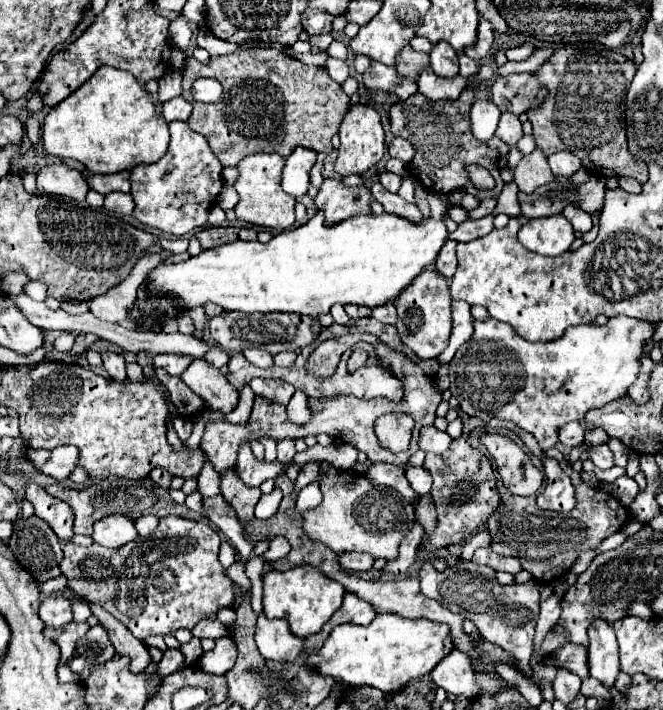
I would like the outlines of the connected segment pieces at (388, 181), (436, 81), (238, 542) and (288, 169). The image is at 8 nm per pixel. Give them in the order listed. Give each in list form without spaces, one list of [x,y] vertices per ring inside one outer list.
[[[392,172],[380,174],[378,180],[380,180],[380,184],[382,184],[386,190],[390,190],[390,192],[398,192],[398,188],[400,188],[400,184],[402,184],[402,178],[396,176],[396,174],[392,174]]]
[[[424,68],[420,74],[420,94],[426,96],[430,102],[440,100],[456,100],[464,88],[472,82],[468,78],[440,78],[430,68]]]
[[[222,496],[202,498],[202,506],[204,506],[202,516],[208,518],[212,524],[216,524],[234,542],[242,560],[248,560],[254,546],[250,544],[250,540],[246,540],[242,526],[238,524],[238,518],[234,516],[234,508],[230,508],[230,504],[226,504]]]
[[[296,148],[288,158],[282,174],[282,188],[296,200],[308,192],[310,170],[316,164],[316,152],[306,148]]]

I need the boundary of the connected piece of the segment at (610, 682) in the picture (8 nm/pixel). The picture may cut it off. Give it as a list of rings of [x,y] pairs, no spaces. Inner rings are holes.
[[[596,620],[594,624],[590,624],[588,662],[590,662],[590,676],[600,680],[606,688],[612,688],[620,672],[620,662],[618,662],[618,642],[614,636],[614,628],[612,624],[606,624],[606,620]]]

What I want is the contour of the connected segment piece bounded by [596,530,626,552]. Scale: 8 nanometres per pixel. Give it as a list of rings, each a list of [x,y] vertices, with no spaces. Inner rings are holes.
[[[620,530],[620,532],[616,532],[612,538],[606,538],[596,550],[600,550],[600,552],[606,552],[606,550],[614,550],[614,548],[618,548],[622,542],[626,540],[626,536],[624,536],[624,532]]]

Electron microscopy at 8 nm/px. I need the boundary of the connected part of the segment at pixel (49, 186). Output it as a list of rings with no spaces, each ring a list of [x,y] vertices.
[[[64,164],[44,166],[38,170],[38,192],[40,194],[58,194],[68,196],[78,202],[86,198],[86,192],[90,190],[84,174],[80,170],[68,168]]]

